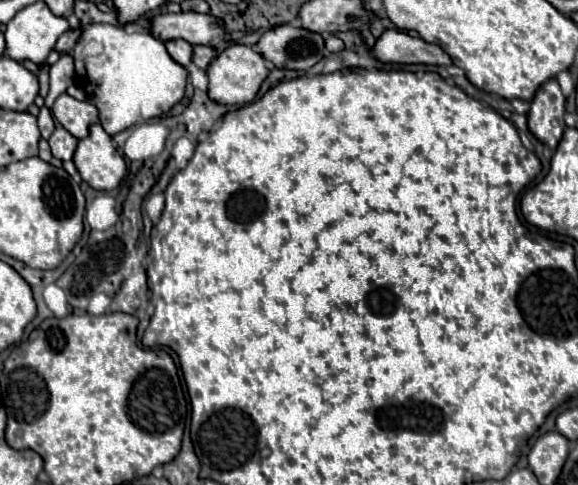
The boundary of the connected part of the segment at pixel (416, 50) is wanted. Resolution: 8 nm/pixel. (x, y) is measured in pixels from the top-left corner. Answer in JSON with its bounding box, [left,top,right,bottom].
[371,30,451,66]

